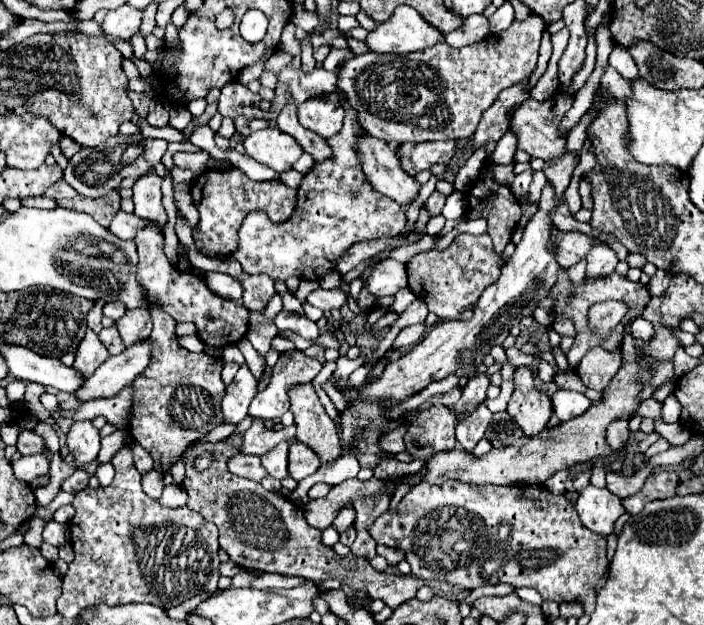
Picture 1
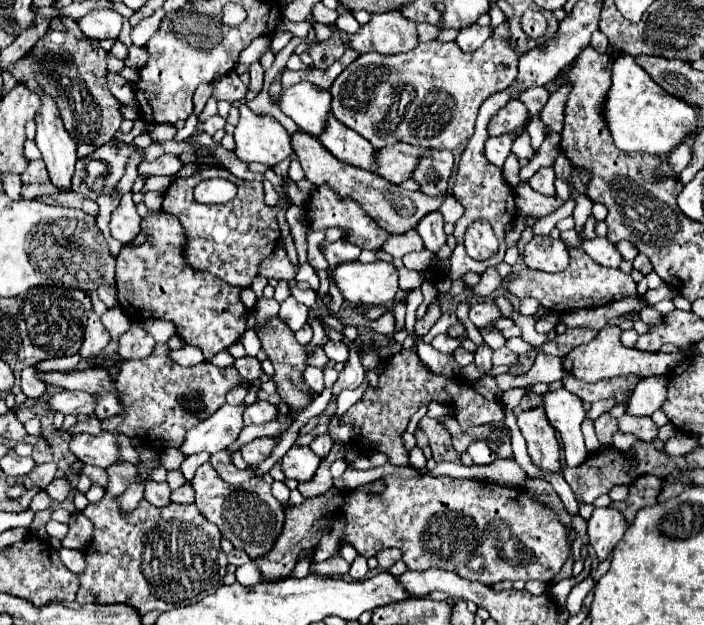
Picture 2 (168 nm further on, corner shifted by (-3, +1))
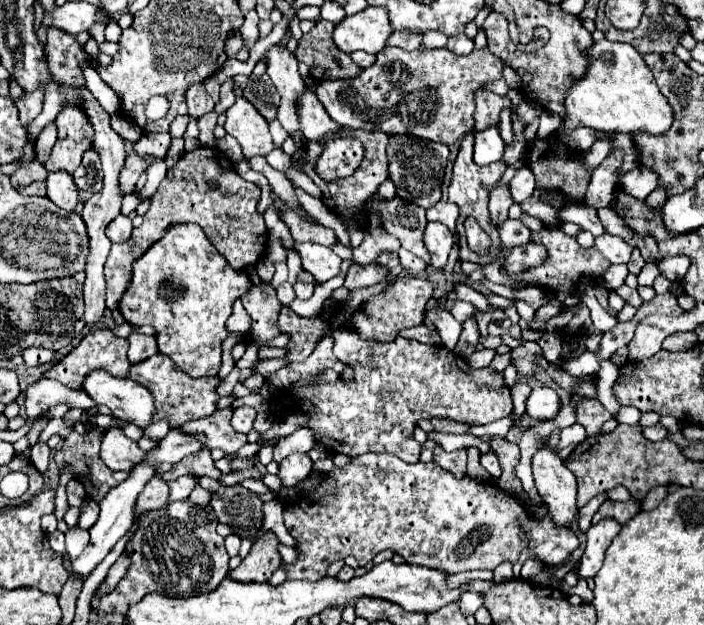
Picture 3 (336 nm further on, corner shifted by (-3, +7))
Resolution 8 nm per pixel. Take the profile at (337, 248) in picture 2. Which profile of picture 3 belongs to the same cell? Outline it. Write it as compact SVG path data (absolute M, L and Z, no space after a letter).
M275 205L275 211L277 211L279 219L287 225L289 233L293 235L293 239L299 241L299 243L309 241L309 243L321 243L321 245L329 247L329 245L333 245L337 241L333 229L309 223L309 221L301 219L293 209L281 209L279 205Z

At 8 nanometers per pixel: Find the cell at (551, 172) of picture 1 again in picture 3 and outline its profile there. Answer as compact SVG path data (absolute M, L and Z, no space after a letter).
M521 167L515 177L509 181L509 193L513 203L521 203L527 197L531 197L535 191L535 177L527 167Z

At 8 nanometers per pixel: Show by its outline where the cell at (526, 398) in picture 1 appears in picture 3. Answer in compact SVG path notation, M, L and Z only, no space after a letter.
M547 445L533 457L533 475L541 501L549 509L551 521L557 527L571 527L579 511L575 475Z

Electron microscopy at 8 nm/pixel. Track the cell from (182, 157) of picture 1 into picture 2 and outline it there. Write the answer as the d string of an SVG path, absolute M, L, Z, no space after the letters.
M161 155L159 159L155 159L151 163L139 165L139 173L147 173L147 175L175 175L181 167L183 167L183 163L181 163L181 159L177 155Z

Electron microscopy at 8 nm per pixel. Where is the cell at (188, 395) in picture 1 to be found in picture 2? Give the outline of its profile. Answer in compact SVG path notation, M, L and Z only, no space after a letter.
M157 343L149 357L123 363L123 373L119 373L115 381L123 413L101 421L105 431L125 433L131 439L139 439L143 445L179 447L187 431L215 409L223 407L225 393L241 381L235 367L215 367L209 361L181 367L169 357L169 351L167 343Z

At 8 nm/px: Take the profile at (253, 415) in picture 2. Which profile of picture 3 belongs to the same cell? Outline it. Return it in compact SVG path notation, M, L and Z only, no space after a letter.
M239 407L233 411L231 417L231 425L239 431L239 433L249 433L255 421L255 409L253 407Z

